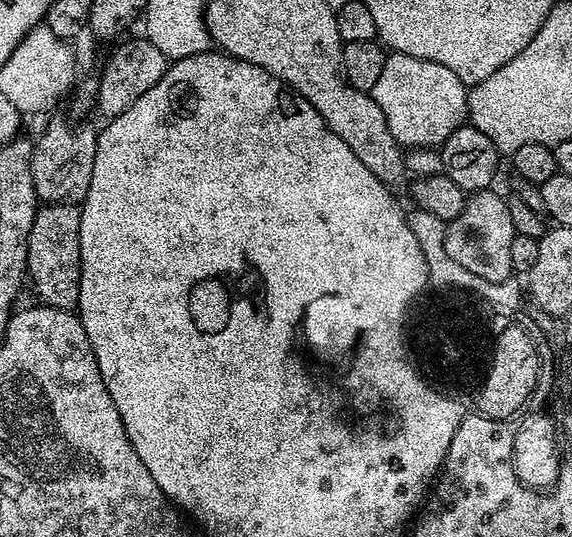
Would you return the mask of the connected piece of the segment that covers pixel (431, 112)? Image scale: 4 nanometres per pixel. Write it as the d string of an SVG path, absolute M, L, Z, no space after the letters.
M402 52L390 53L384 62L383 71L371 91L373 101L387 119L388 129L397 144L411 150L437 148L439 144L452 137L453 132L462 127L468 119L468 87L447 66L439 62L430 62L423 58L414 58Z

